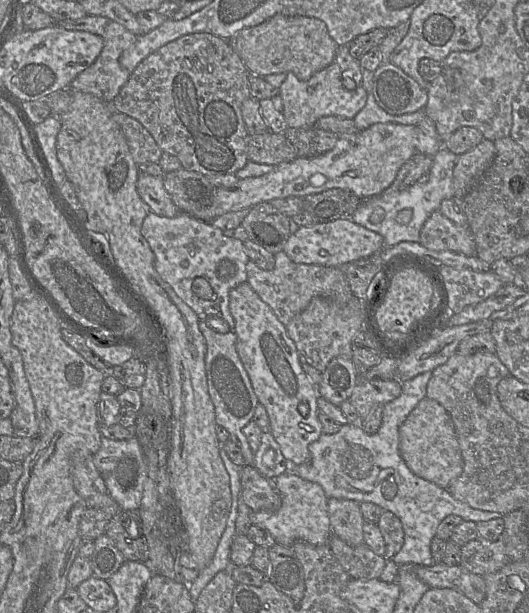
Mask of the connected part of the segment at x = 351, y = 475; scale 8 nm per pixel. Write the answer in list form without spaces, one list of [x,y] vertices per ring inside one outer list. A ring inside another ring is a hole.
[[[427,371],[401,381],[401,393],[384,405],[381,425],[376,433],[367,434],[360,423],[348,423],[342,425],[337,433],[322,433],[312,442],[308,446],[311,454],[309,462],[298,465],[285,459],[287,473],[318,483],[327,498],[373,502],[399,518],[404,531],[404,543],[398,553],[386,559],[379,579],[387,583],[397,583],[399,567],[404,564],[435,564],[430,544],[438,525],[445,517],[453,514],[460,516],[464,521],[475,523],[503,518],[502,513],[475,509],[455,499],[447,489],[416,476],[404,462],[399,451],[399,427],[416,405],[426,397],[427,383],[431,375],[432,371]]]

